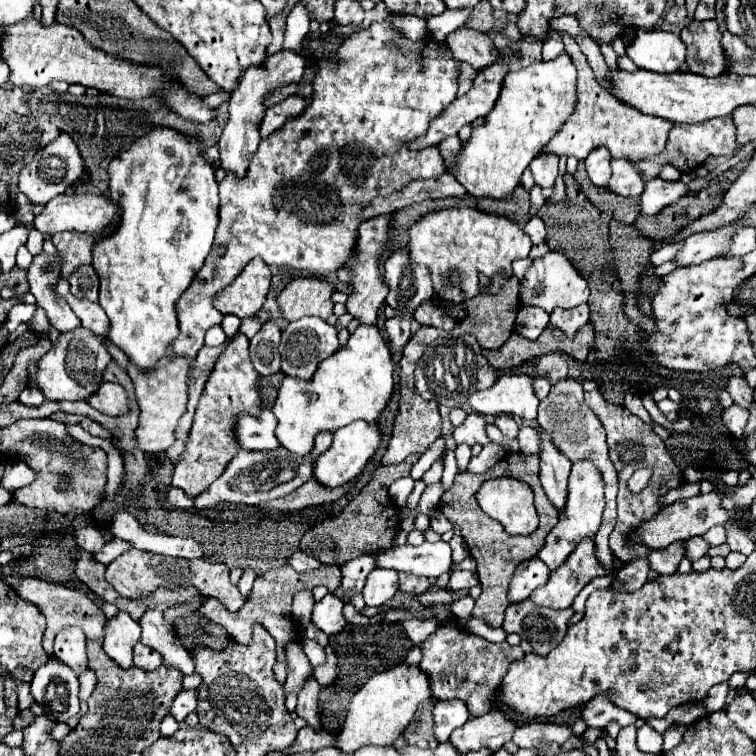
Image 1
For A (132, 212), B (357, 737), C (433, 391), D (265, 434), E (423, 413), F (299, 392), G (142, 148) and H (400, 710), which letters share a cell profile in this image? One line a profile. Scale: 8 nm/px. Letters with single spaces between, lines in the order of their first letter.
A G
B H
C
D
E
F

